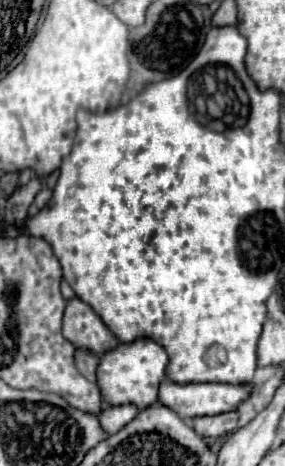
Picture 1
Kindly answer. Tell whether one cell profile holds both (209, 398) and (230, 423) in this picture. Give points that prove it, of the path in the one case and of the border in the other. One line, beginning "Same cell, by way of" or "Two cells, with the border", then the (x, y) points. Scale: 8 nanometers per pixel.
Two cells, with the border (191, 421), (195, 417), (215, 416), (216, 414), (223, 414), (224, 412), (231, 412), (232, 410), (237, 410)

